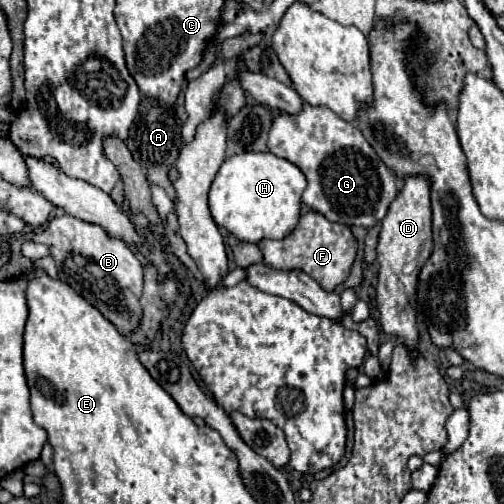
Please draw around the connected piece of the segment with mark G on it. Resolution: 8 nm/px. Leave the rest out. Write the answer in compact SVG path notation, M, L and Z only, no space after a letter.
M305 102L301 112L295 114L295 116L281 112L279 116L273 118L267 146L269 146L269 152L273 152L279 158L285 158L285 160L293 162L305 174L309 186L303 192L303 202L309 208L321 212L331 222L371 228L371 226L375 226L377 222L383 220L383 216L387 214L389 204L397 196L397 186L395 186L393 172L379 160L375 150L363 138L357 124L335 116L329 108L315 108L315 106Z

